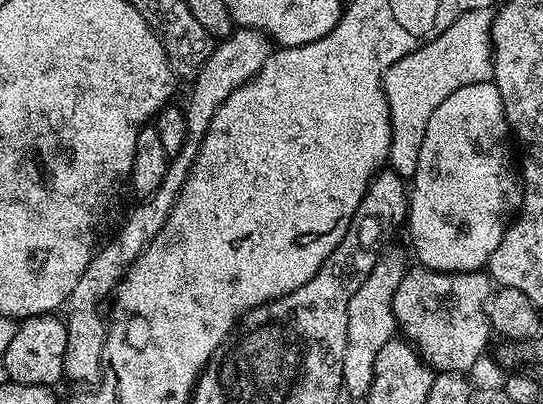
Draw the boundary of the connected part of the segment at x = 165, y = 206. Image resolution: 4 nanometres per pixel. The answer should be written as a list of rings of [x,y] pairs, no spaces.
[[[238,27],[232,34],[216,43],[213,52],[192,79],[193,88],[189,96],[189,102],[185,105],[187,140],[182,146],[181,152],[174,154],[168,161],[165,177],[161,187],[153,196],[136,201],[135,207],[127,214],[123,227],[108,240],[100,245],[92,254],[85,272],[77,276],[77,284],[73,292],[69,292],[65,303],[65,364],[63,365],[63,377],[71,382],[91,382],[95,384],[103,376],[103,349],[107,339],[109,325],[108,315],[99,305],[114,295],[118,285],[123,281],[123,275],[127,269],[145,252],[145,248],[161,232],[165,226],[165,220],[169,218],[169,212],[184,186],[188,173],[196,160],[199,151],[200,140],[207,134],[208,126],[221,103],[226,100],[233,91],[243,86],[253,77],[259,74],[261,65],[271,54],[272,43],[266,34],[255,29]]]

